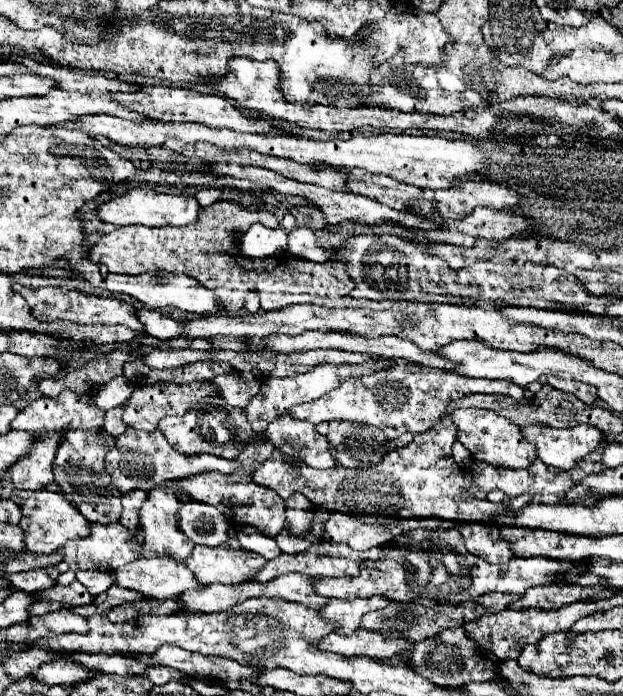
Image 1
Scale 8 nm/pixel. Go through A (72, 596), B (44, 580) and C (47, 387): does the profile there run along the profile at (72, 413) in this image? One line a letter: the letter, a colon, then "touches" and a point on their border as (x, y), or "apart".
A: apart
B: apart
C: touches (50, 396)

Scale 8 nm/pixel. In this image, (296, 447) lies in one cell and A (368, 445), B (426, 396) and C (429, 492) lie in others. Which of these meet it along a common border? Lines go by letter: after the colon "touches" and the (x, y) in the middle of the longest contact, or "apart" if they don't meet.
A: touches (330, 450)
B: touches (301, 419)
C: touches (302, 461)

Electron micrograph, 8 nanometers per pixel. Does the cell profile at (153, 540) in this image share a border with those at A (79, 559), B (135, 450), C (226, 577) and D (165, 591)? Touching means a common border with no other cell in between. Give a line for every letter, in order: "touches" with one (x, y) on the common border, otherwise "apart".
A: touches (143, 535)
B: touches (157, 486)
C: touches (190, 554)
D: touches (166, 556)

